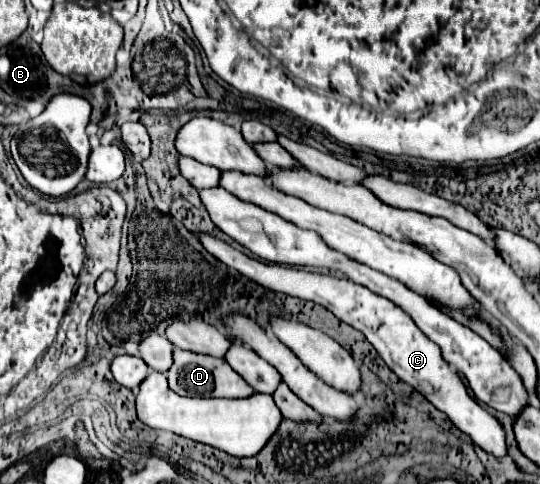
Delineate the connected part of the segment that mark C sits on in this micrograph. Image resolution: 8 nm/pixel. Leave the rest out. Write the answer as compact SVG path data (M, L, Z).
M198 235L204 249L218 257L222 263L228 267L240 271L244 277L260 283L262 287L268 287L272 291L280 291L298 299L314 301L328 311L332 311L338 319L344 323L356 327L358 331L364 333L364 337L374 345L378 355L384 359L384 363L408 385L412 385L418 393L422 393L436 409L446 413L450 421L472 441L482 447L484 451L490 451L492 455L506 455L506 443L504 443L504 429L502 425L488 413L484 411L466 391L462 379L458 377L456 371L448 367L448 363L442 359L436 343L428 341L426 335L412 323L412 319L390 299L382 295L374 295L370 289L342 277L328 277L328 275L318 275L318 273L308 273L302 269L290 269L282 267L278 263L264 263L260 259L248 257L234 247L222 243L220 239L214 239L212 235Z

